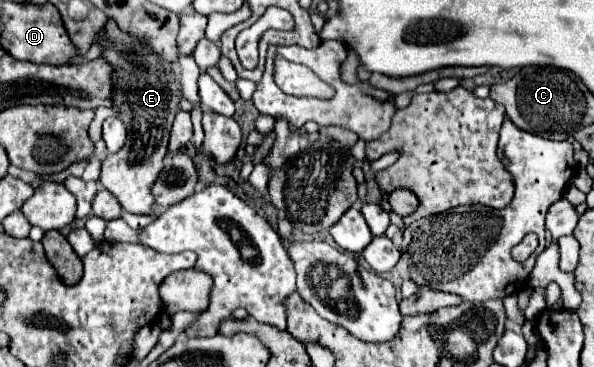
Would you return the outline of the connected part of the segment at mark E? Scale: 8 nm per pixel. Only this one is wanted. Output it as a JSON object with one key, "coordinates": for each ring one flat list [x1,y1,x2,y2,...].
{"coordinates":[[107,19,107,27,99,31,95,45,101,45,103,51,99,59,107,59,115,67,115,95,113,107,119,111,119,119,127,127,127,141,115,153,105,157,101,169,101,183,111,191,121,207,129,213,151,213,153,197,151,185,163,169,163,157,167,153,171,123,177,115,181,101,181,79,173,71,171,63,163,63,159,57,153,57,135,35,127,35,115,19]]}

